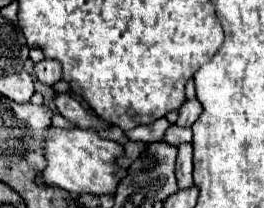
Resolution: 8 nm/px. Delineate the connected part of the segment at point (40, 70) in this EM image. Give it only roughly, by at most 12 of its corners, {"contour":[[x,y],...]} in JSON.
{"contour":[[58,60],[34,64],[34,74],[42,84],[54,86],[62,80]]}

